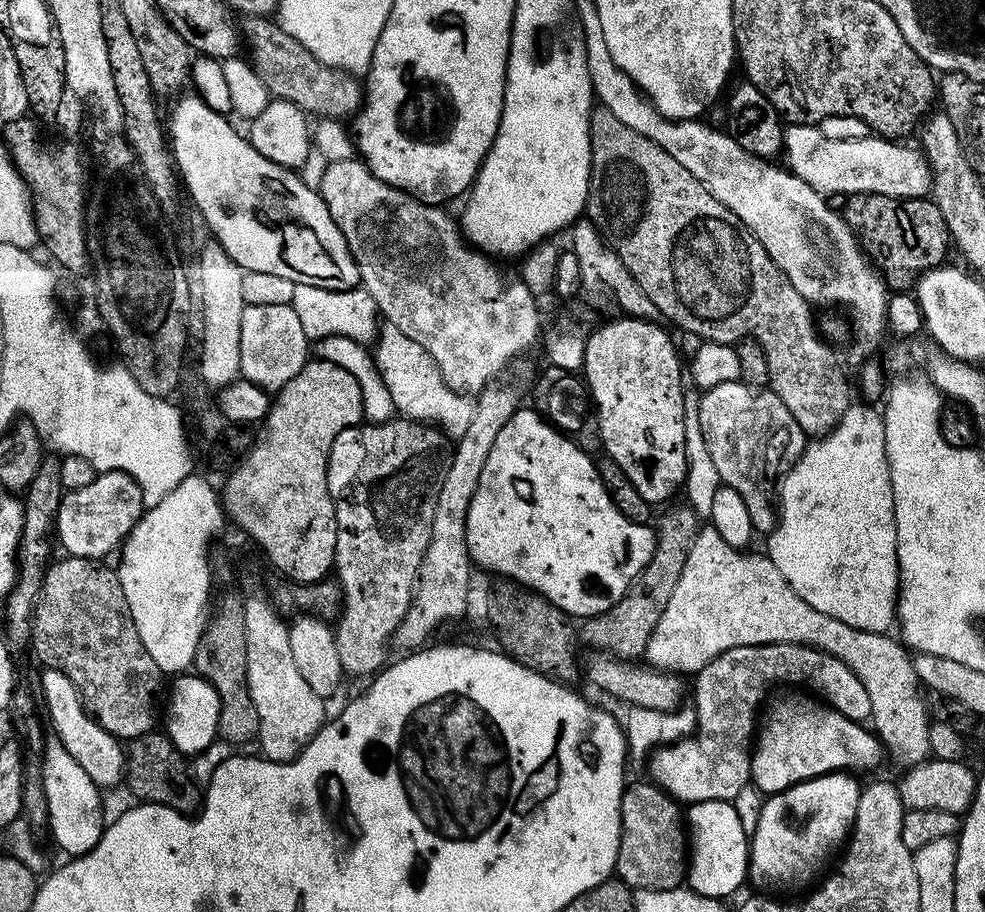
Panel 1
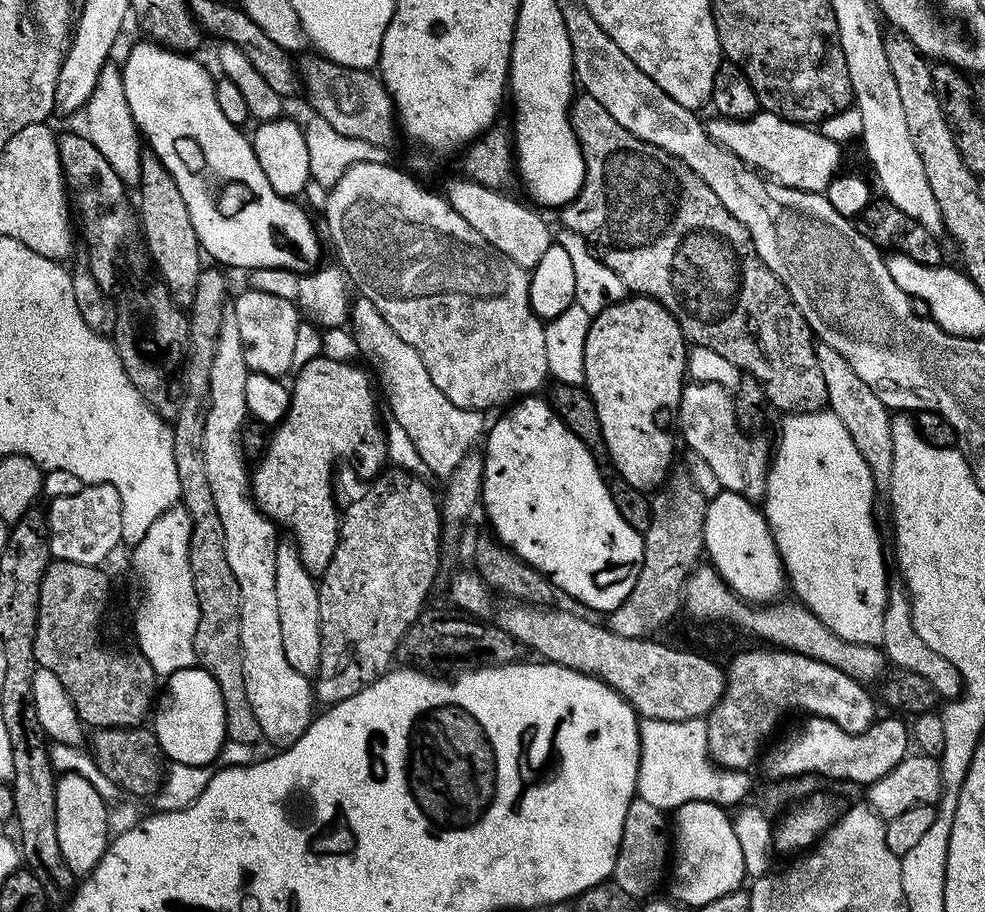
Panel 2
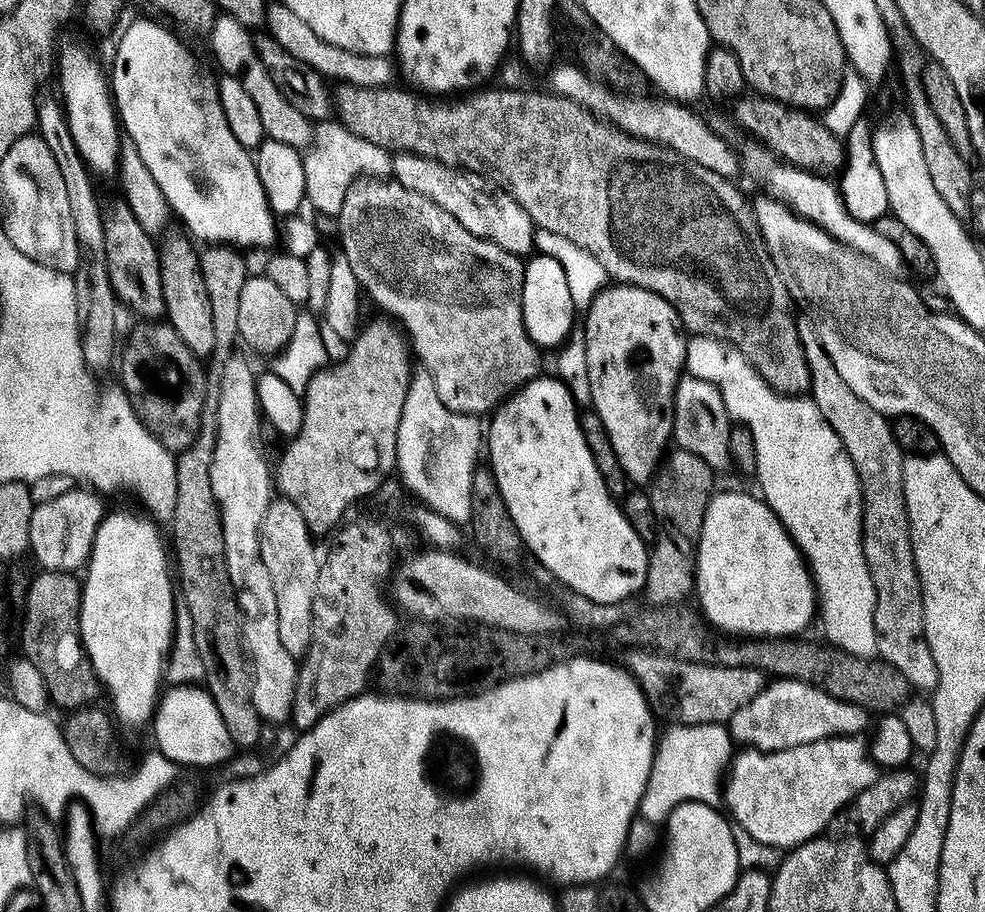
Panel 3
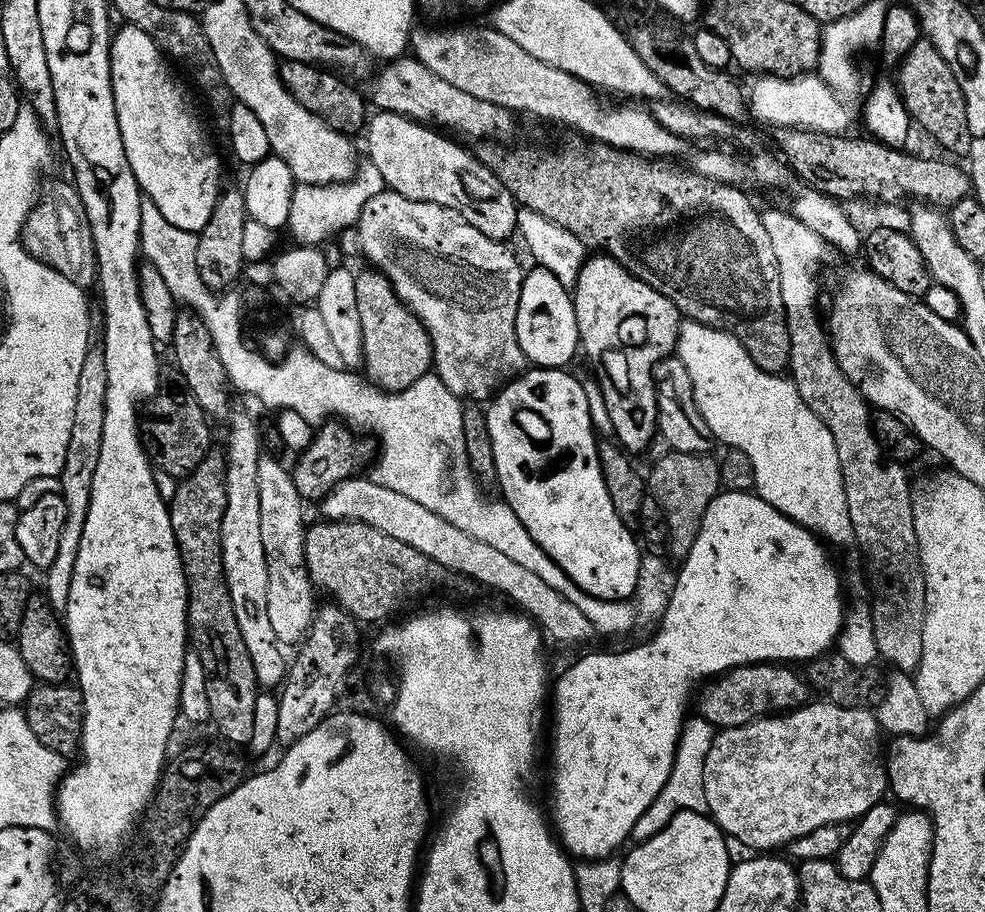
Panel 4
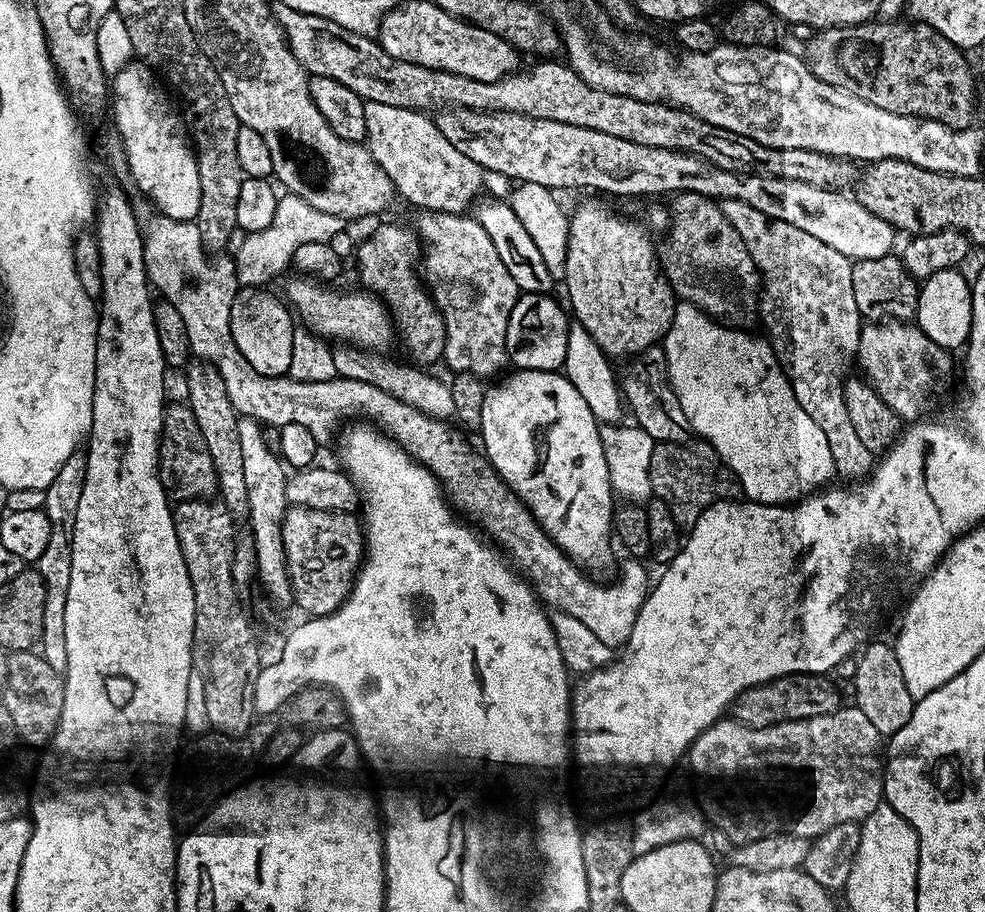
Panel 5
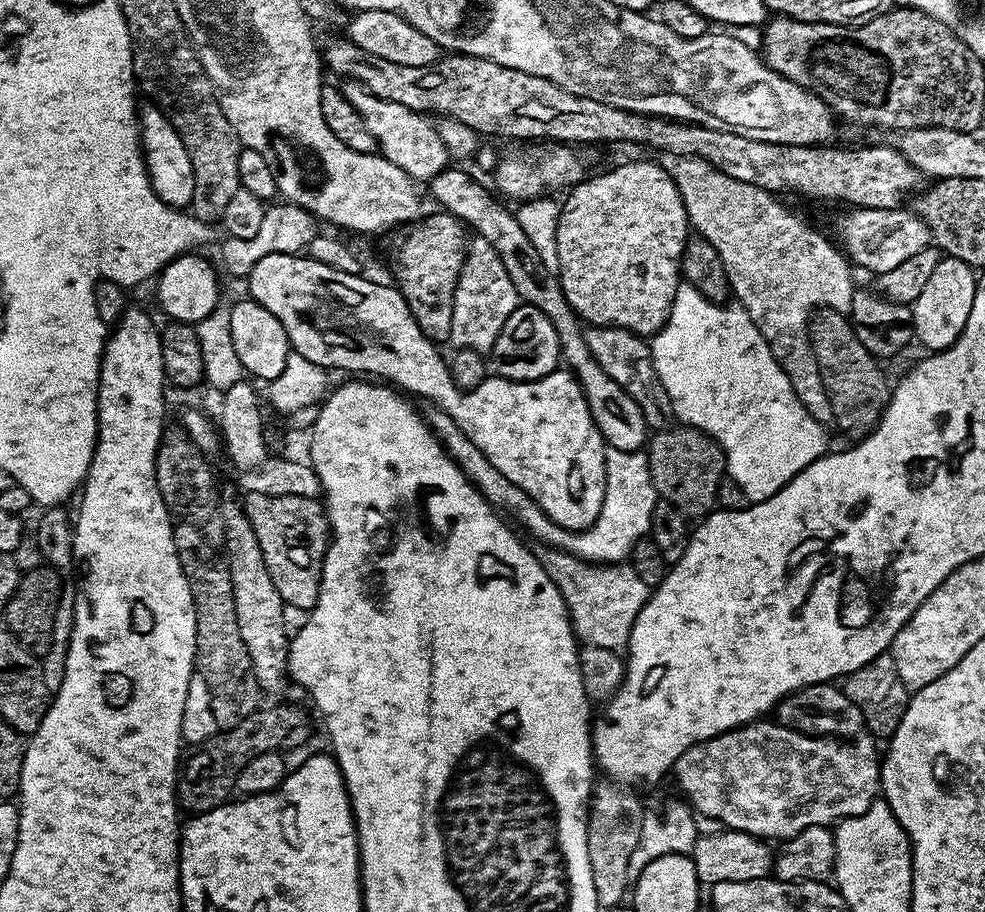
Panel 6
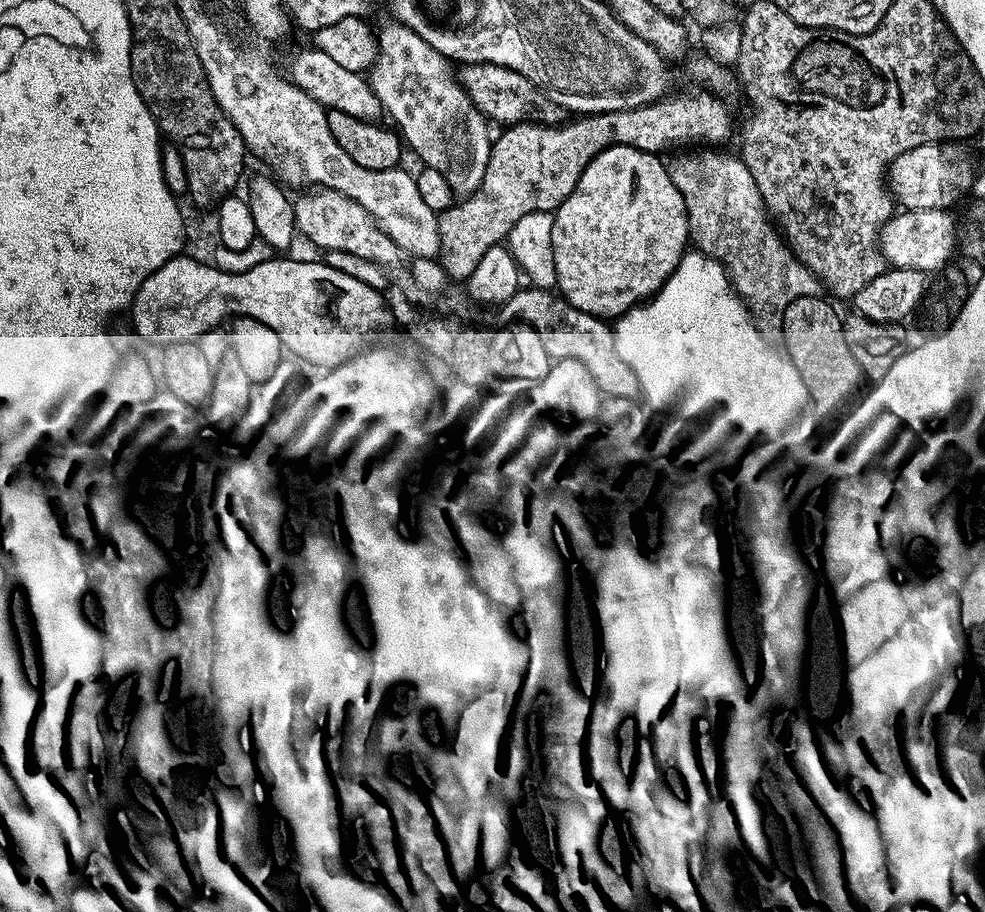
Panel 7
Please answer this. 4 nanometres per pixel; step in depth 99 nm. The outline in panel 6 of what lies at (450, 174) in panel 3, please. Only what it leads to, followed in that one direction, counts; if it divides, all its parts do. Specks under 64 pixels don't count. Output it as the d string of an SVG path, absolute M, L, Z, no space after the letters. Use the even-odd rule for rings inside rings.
M347 80L341 85L341 92L350 102L366 126L374 135L381 155L394 162L409 177L417 182L430 182L444 171L450 162L450 153L441 140L439 129L430 124L425 115L410 110L394 102L386 102L368 90L364 83Z

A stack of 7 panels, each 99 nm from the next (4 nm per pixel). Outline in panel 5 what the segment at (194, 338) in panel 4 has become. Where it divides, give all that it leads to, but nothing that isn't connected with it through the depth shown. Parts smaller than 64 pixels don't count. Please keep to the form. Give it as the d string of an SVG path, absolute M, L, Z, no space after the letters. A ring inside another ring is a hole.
M192 362L183 369L184 388L188 391L186 403L202 430L206 450L210 450L210 462L216 471L216 487L219 499L223 500L233 517L243 517L247 513L246 478L242 478L242 442L238 438L238 422L242 419L234 402L226 394L226 382L213 364Z

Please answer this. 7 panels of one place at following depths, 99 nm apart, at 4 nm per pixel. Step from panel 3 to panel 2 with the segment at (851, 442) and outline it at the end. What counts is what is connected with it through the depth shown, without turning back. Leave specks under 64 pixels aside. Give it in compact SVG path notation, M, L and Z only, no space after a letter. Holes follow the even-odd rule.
M816 344L818 364L822 366L822 374L826 378L826 394L828 395L827 407L837 416L842 418L842 426L850 430L850 438L854 438L854 446L866 464L870 466L872 476L877 482L888 482L892 479L894 470L894 438L892 437L892 416L890 409L880 401L878 394L850 370L850 362L838 354L838 350L830 350L830 346ZM889 583L888 609L882 618L882 638L879 647L889 665L902 670L914 670L914 674L926 678L926 682L930 682L930 686L936 691L937 697L949 701L955 700L960 695L962 685L958 670L954 670L954 666L950 666L950 662L946 662L942 654L934 654L934 650L930 650L930 646L926 646L922 638L918 638L912 621L912 597L908 595L908 590L903 583Z

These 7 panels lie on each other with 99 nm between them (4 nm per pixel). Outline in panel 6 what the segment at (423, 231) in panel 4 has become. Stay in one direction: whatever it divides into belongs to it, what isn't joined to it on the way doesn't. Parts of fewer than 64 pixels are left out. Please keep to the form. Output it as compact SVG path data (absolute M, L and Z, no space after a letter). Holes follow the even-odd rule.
M473 235L467 241L464 265L454 290L451 343L454 342L456 348L469 348L481 354L491 353L499 332L517 305L514 282L510 282L510 274L506 274L506 266L502 266L498 250L494 250L494 246L486 242L486 238Z

